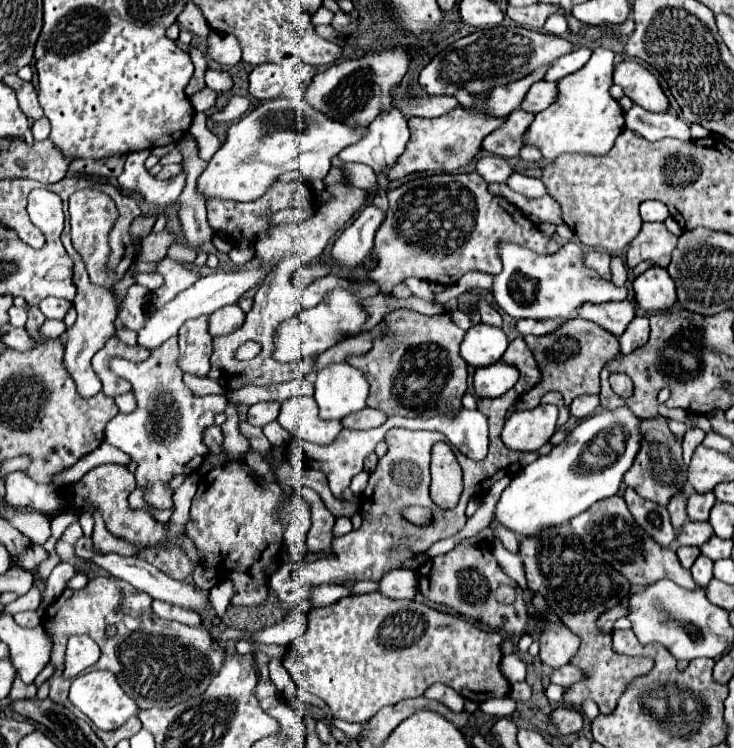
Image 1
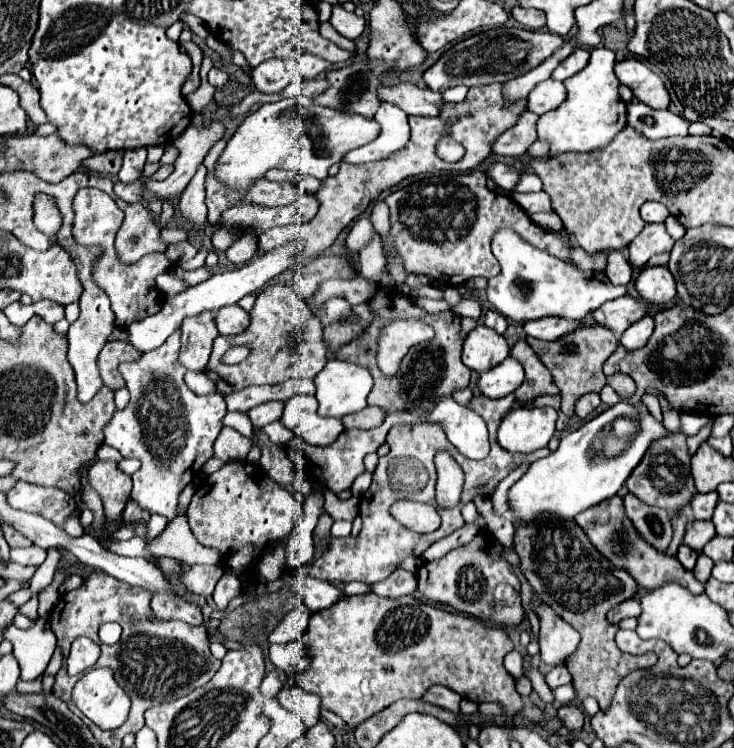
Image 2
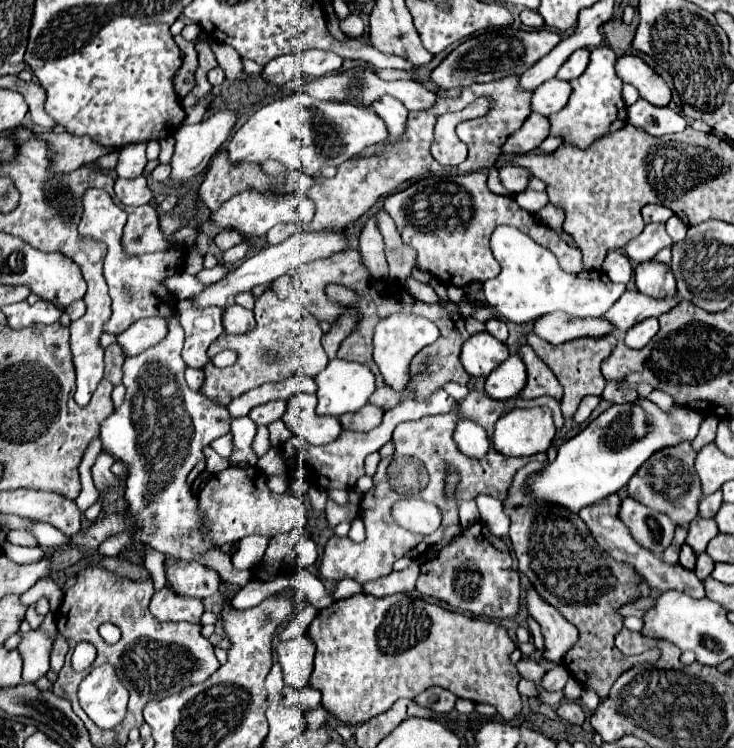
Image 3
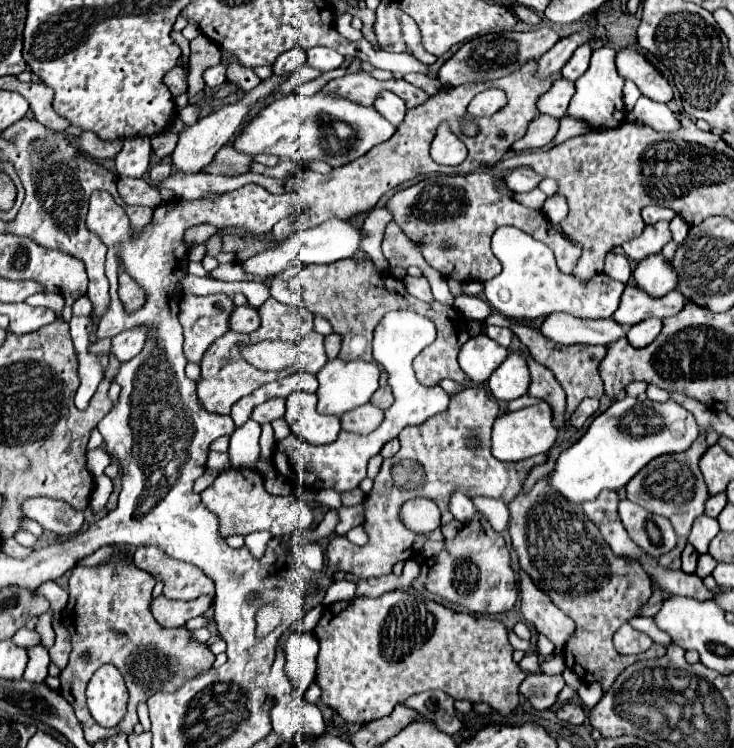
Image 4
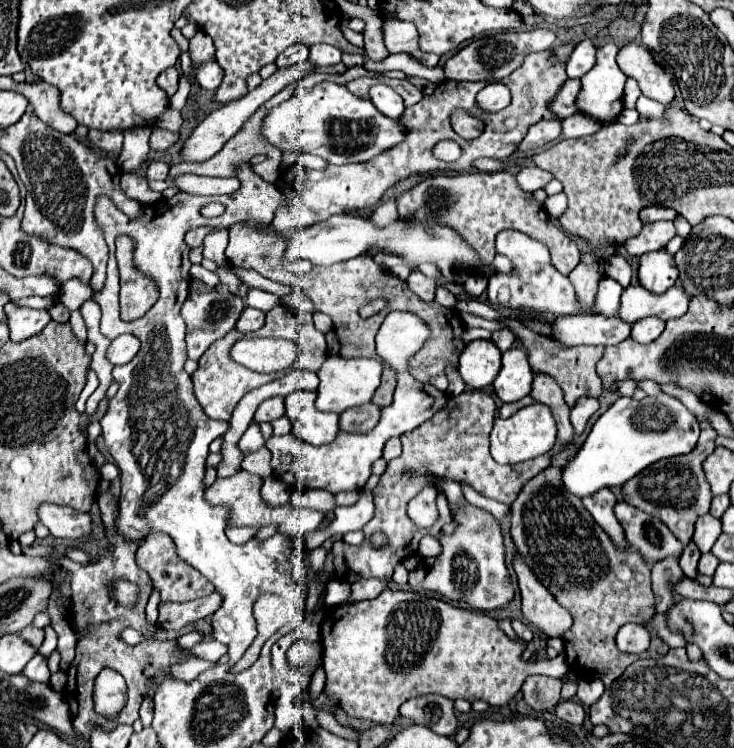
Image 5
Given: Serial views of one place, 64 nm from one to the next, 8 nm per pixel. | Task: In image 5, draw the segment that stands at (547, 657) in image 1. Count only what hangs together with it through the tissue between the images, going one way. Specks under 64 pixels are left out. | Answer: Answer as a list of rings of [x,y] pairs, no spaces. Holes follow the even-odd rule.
[[[516,556],[514,570],[522,594],[522,614],[528,624],[536,626],[548,638],[562,638],[572,628],[570,614],[554,600],[554,596],[532,576],[530,568]]]

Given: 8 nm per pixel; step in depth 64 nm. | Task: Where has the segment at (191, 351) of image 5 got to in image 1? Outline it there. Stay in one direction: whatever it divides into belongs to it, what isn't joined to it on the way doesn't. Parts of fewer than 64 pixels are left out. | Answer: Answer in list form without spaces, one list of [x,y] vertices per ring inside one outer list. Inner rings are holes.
[[[208,316],[186,320],[178,332],[180,358],[178,366],[194,376],[206,378],[210,374],[212,336],[208,336]]]

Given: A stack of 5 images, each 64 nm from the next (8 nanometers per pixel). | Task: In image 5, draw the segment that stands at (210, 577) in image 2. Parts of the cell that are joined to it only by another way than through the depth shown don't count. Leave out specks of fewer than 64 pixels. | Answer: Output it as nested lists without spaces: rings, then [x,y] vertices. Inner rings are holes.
[[[152,534],[148,540],[142,542],[136,552],[140,568],[147,572],[154,582],[154,588],[160,590],[162,602],[188,602],[202,596],[208,596],[214,592],[212,582],[206,580],[196,568],[186,564],[176,556],[176,550],[172,548],[172,540],[168,540],[164,534]]]

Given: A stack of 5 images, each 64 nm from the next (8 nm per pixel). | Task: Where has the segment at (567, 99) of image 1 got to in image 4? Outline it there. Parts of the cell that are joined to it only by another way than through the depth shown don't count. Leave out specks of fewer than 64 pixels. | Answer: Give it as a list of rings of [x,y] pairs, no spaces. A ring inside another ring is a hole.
[[[610,46],[596,48],[592,52],[590,68],[574,82],[576,94],[570,100],[570,106],[566,110],[568,118],[576,118],[588,126],[588,130],[606,130],[606,128],[618,128],[626,122],[626,106],[622,102],[622,86],[624,78],[618,76],[614,66],[616,50]]]

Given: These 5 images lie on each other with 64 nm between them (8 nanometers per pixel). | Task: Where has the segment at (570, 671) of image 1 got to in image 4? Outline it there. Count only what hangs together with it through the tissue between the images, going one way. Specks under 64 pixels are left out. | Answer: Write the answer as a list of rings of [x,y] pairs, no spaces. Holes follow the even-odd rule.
[[[562,674],[526,676],[526,680],[520,684],[520,692],[532,702],[536,710],[550,708],[556,702],[556,696],[562,688],[564,688]]]

